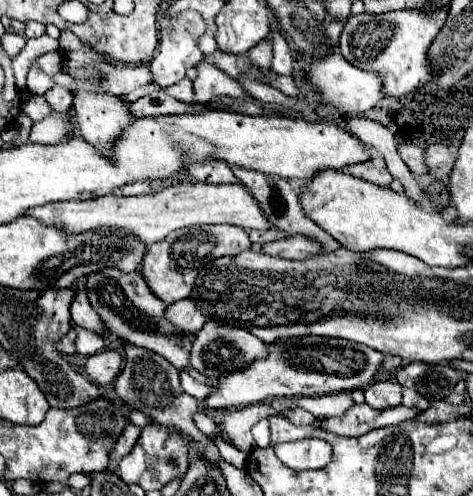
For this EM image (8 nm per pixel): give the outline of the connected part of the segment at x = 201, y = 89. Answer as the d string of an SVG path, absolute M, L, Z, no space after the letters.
M211 62L197 64L197 78L193 80L195 88L195 102L207 104L215 96L235 96L235 98L249 98L249 94L239 86L237 80L221 72Z

